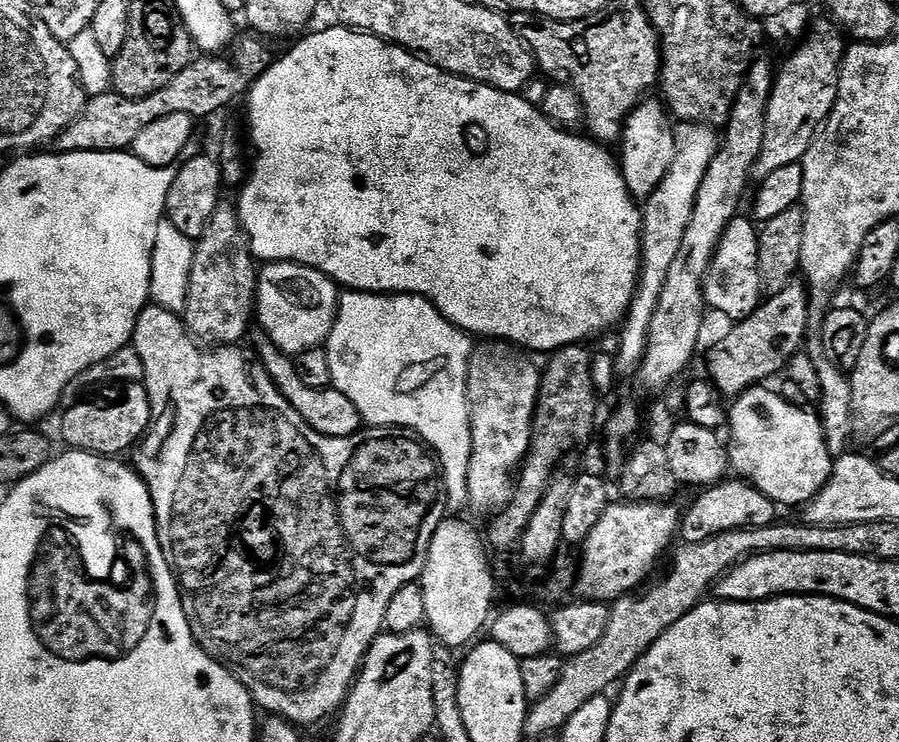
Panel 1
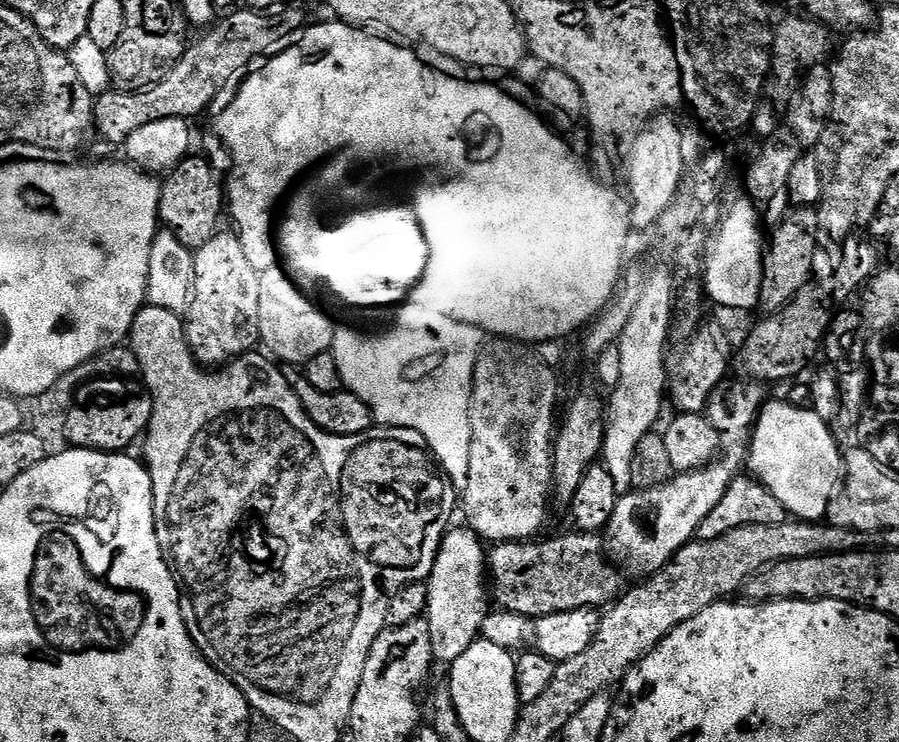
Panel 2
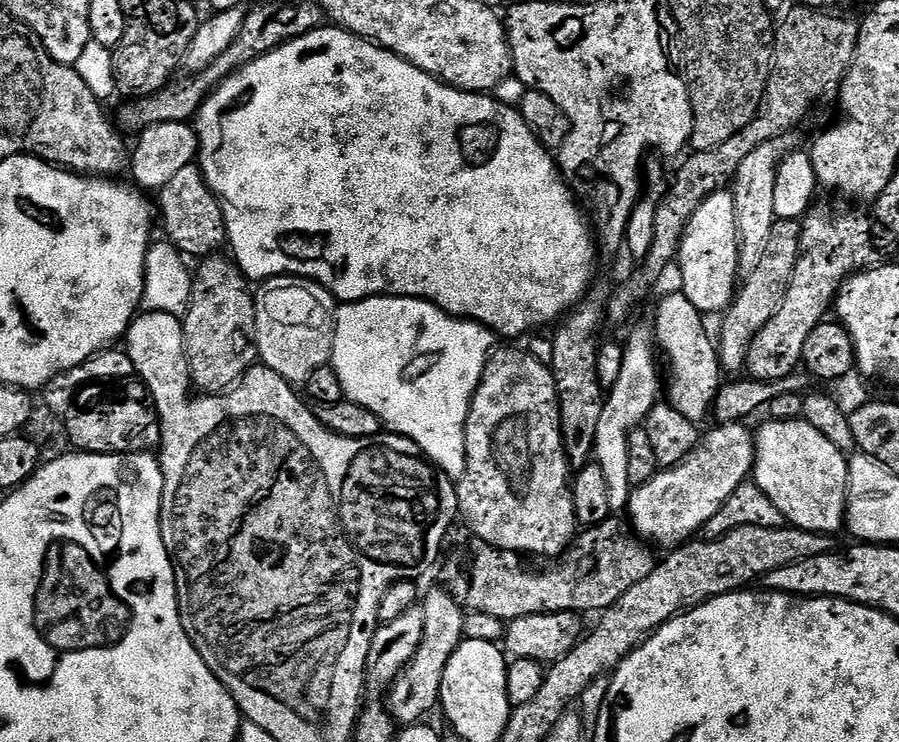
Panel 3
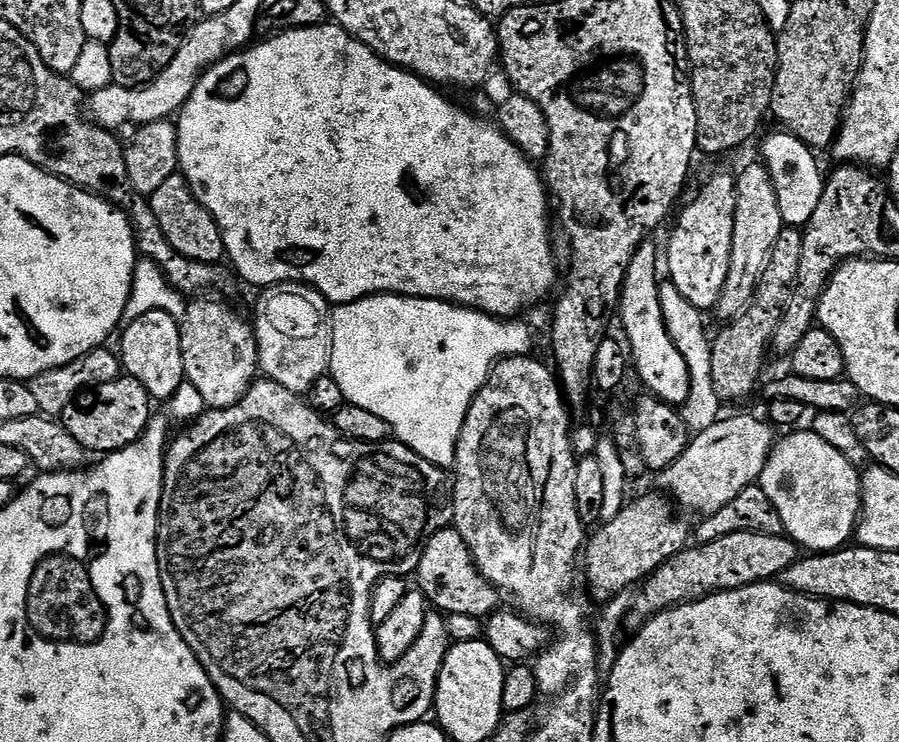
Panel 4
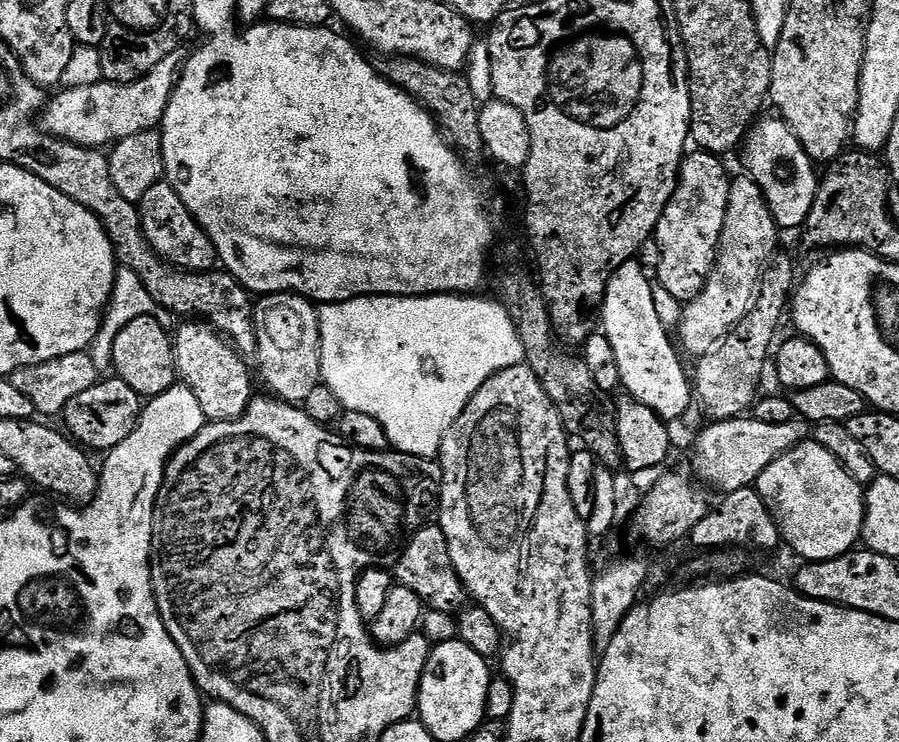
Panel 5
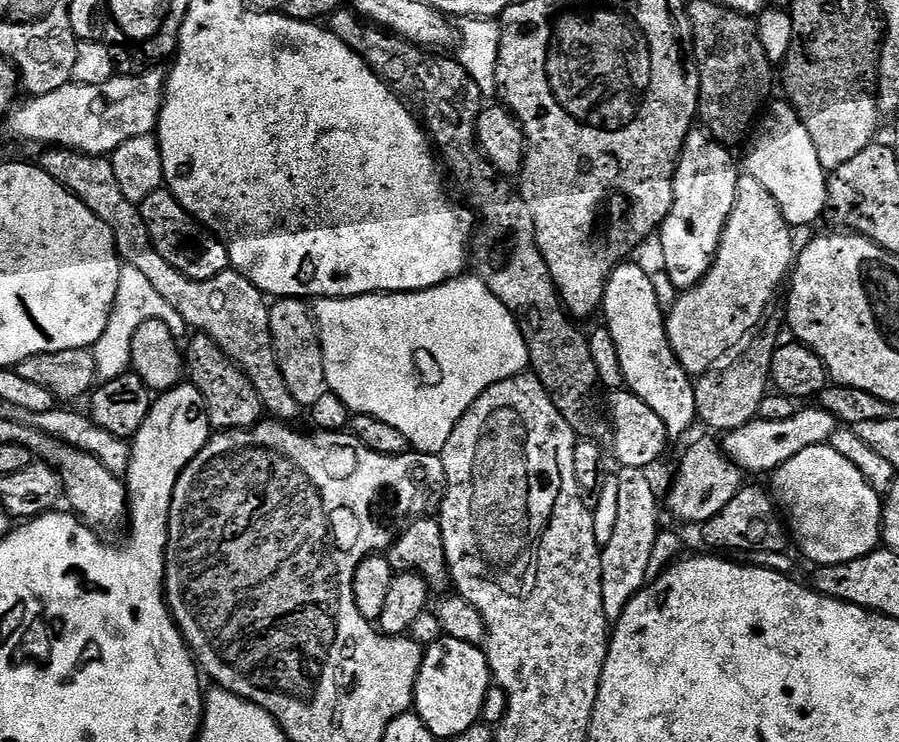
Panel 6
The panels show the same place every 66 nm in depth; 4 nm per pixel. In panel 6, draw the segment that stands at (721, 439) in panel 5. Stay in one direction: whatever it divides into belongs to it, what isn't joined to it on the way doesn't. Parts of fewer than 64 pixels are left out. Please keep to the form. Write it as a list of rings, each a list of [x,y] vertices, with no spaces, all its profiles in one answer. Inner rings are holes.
[[[821,406],[801,407],[792,418],[785,421],[766,421],[759,418],[748,421],[723,439],[722,446],[729,459],[735,461],[741,471],[771,474],[781,468],[794,454],[802,454],[810,446],[827,444],[838,427],[838,421]]]

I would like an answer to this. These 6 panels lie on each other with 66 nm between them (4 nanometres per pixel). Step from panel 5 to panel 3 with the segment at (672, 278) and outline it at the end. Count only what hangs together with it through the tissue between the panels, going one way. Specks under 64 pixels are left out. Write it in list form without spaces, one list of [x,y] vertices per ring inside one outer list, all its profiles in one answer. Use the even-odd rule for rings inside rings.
[[[721,190],[713,196],[708,196],[706,202],[696,211],[696,216],[690,218],[689,229],[680,243],[678,253],[678,265],[680,264],[680,284],[683,294],[703,314],[709,312],[723,313],[732,305],[734,299],[734,286],[732,283],[738,280],[734,269],[740,259],[740,235],[736,229],[736,197],[731,191]]]

